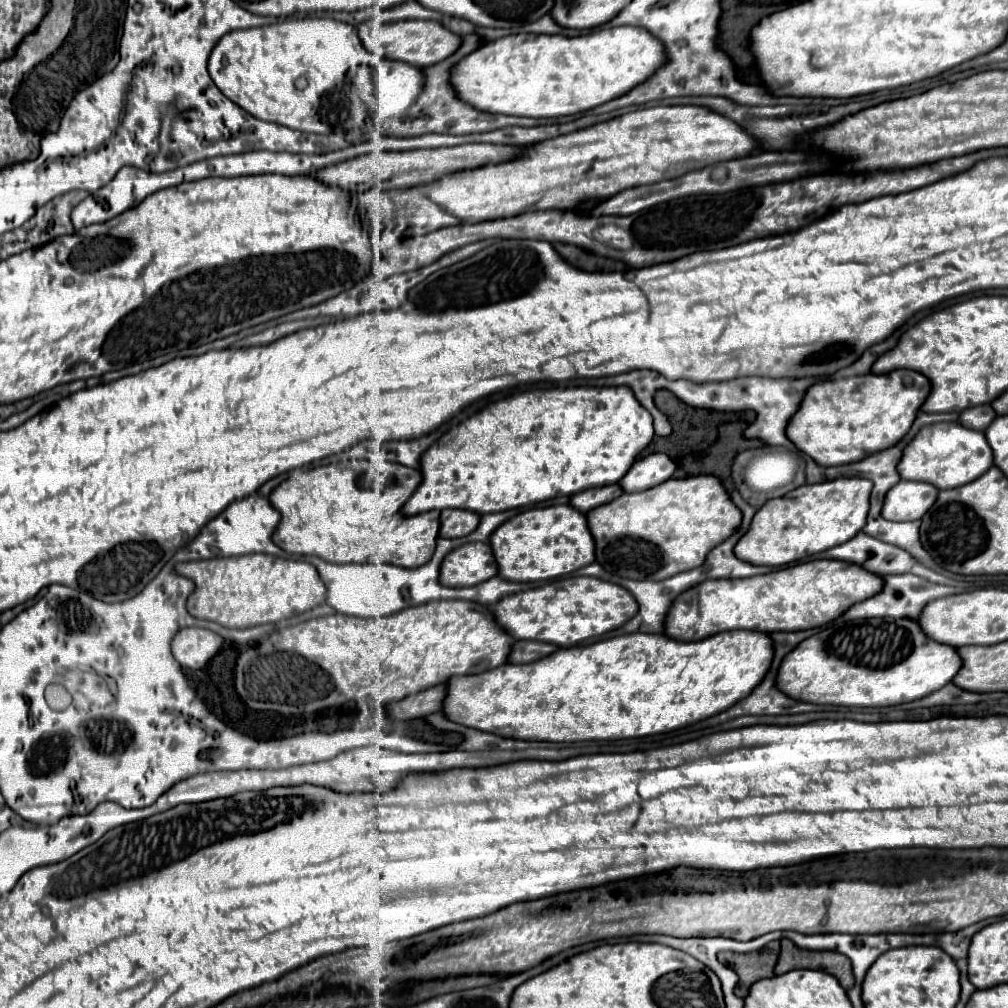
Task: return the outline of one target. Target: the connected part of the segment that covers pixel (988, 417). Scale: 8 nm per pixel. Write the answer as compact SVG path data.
M979 405L979 407L971 407L965 409L961 413L959 423L965 425L967 429L975 429L975 431L985 431L989 427L989 423L997 417L997 413L991 409L991 405Z

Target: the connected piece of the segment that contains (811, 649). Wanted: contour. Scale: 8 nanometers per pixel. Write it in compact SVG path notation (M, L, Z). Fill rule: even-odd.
M837 619L797 645L781 663L777 687L815 705L889 707L927 697L959 673L957 647L927 637L915 619Z

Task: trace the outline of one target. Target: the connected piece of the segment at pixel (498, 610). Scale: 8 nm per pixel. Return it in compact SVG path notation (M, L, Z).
M567 577L541 587L503 597L491 611L499 625L517 639L547 641L559 647L573 647L591 637L601 637L623 627L639 611L635 597L621 585L597 577Z

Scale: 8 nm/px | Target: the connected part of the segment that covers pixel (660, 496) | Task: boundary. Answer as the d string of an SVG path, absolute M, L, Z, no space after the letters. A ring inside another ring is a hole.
M695 475L685 479L667 479L665 483L651 487L639 493L623 493L615 501L607 505L599 505L599 509L591 509L587 513L587 525L591 535L595 537L595 555L597 563L621 577L627 579L651 579L663 581L681 571L703 565L707 553L723 543L735 529L741 525L741 511L727 495L725 487L713 475Z

